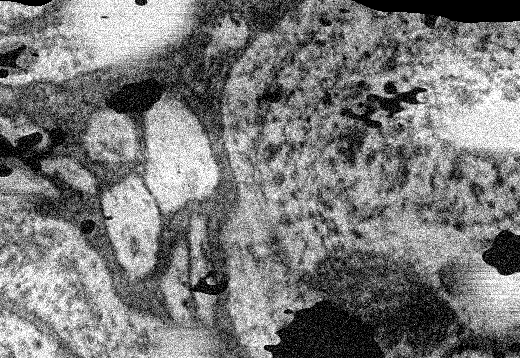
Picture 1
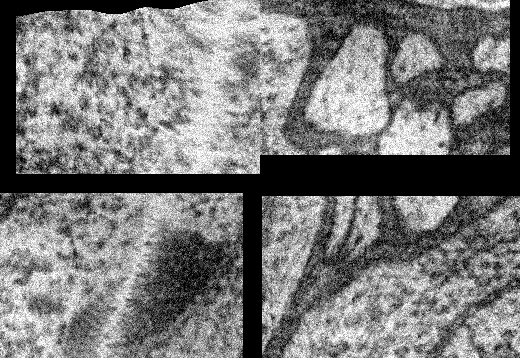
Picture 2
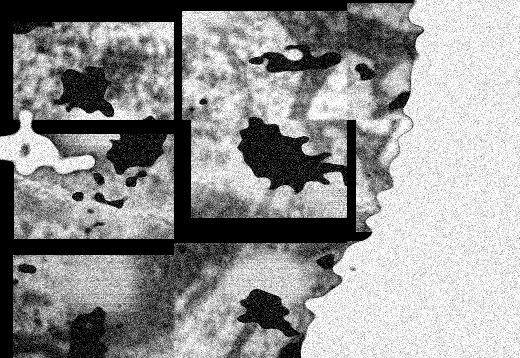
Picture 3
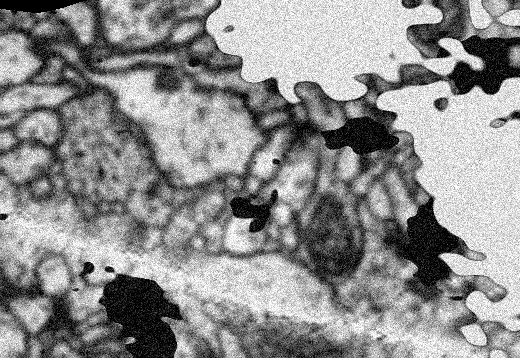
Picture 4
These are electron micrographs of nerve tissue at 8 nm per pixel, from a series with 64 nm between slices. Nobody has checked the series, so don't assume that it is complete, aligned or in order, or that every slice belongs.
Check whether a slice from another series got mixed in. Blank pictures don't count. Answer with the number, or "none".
4

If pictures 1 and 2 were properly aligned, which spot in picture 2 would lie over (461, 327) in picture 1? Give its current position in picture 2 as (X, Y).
(56, 357)

